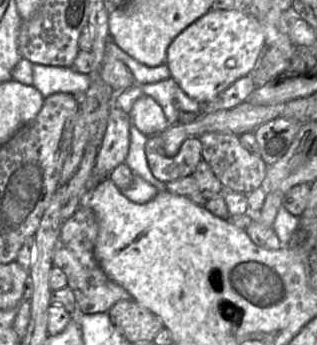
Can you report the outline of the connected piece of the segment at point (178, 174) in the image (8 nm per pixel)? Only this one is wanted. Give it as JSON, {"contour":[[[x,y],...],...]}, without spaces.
{"contour":[[[160,134],[148,136],[145,154],[152,174],[166,183],[178,178],[190,176],[202,159],[202,146],[198,137],[189,137],[183,141],[175,156],[167,156]]]}

